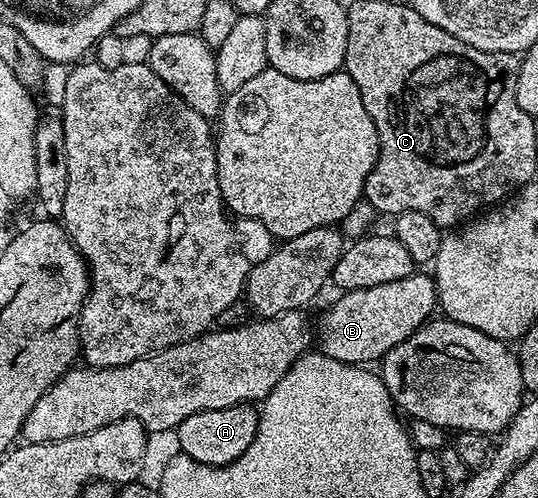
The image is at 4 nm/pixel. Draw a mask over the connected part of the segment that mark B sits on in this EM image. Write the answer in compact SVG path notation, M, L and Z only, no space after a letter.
M415 274L400 278L400 282L343 291L341 295L316 324L316 344L322 355L359 366L373 365L373 360L374 363L381 361L388 350L404 342L435 315L438 303L438 288L430 274Z

